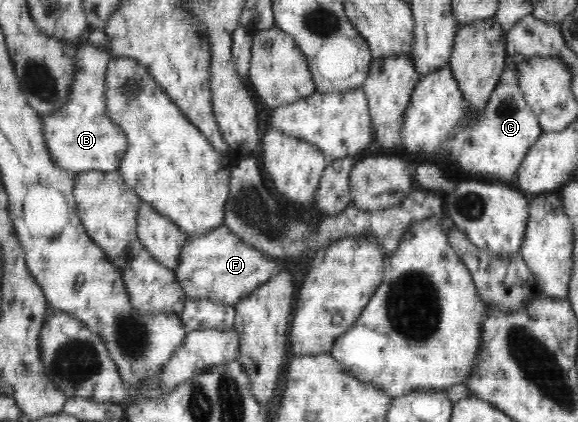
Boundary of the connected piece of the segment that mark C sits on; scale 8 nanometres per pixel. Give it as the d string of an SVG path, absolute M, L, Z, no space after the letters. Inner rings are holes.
M509 59L506 60L506 66L504 66L504 70L502 70L502 76L496 88L493 90L493 93L490 95L487 105L484 110L482 110L482 113L479 114L478 121L474 122L472 127L460 154L454 162L458 162L462 170L466 170L466 172L470 172L470 174L484 176L486 180L502 180L502 182L510 180L508 184L511 184L514 178L516 178L518 168L520 164L522 164L526 152L530 150L531 146L534 146L534 143L540 138L543 131L538 117L528 106L527 100L520 90L517 74Z

